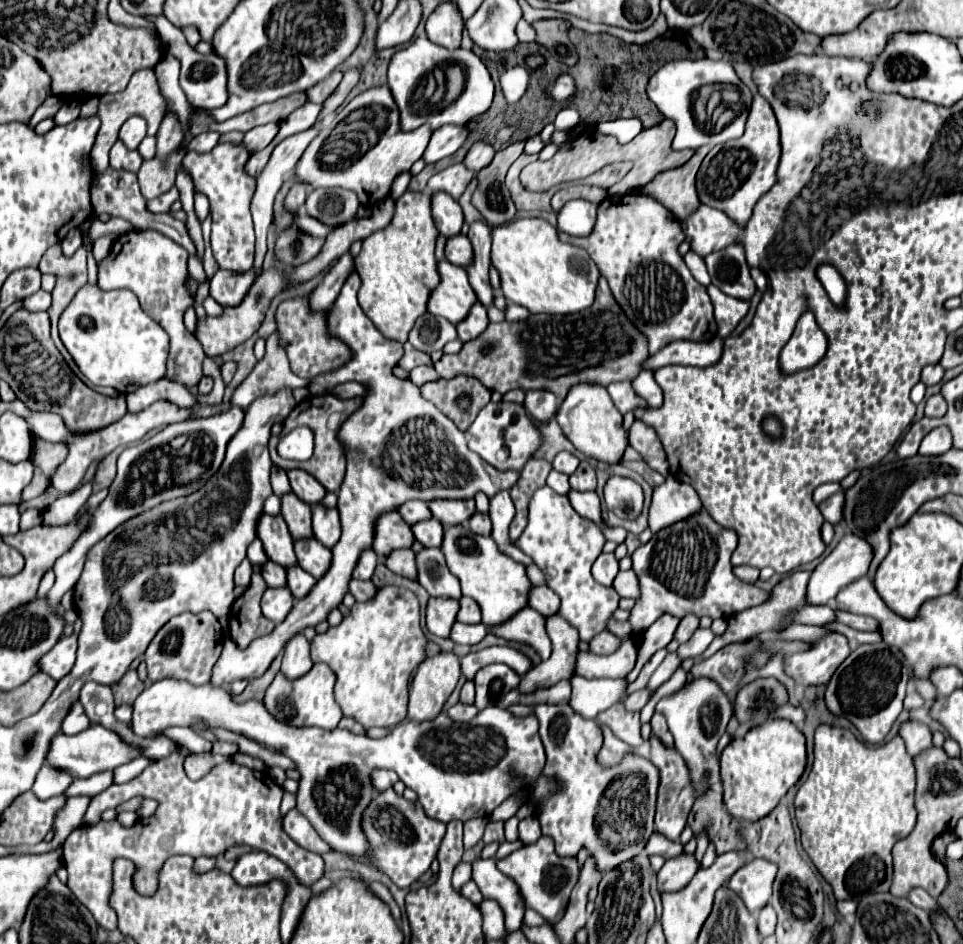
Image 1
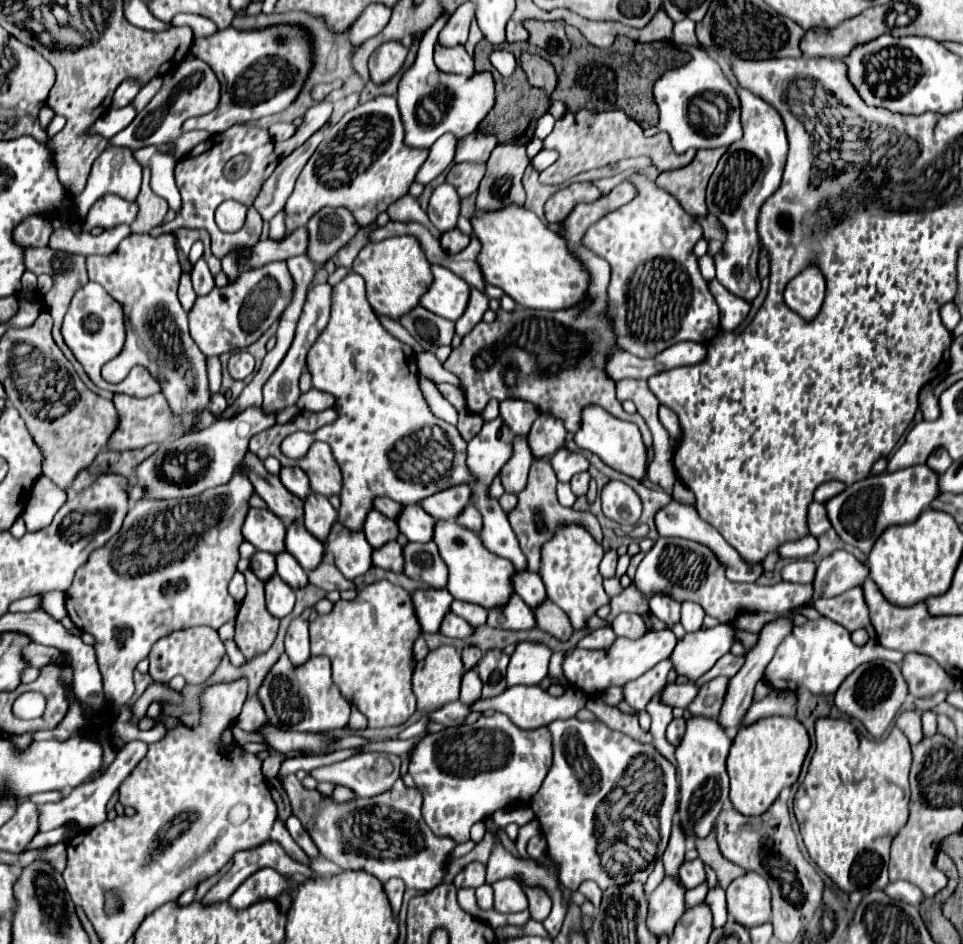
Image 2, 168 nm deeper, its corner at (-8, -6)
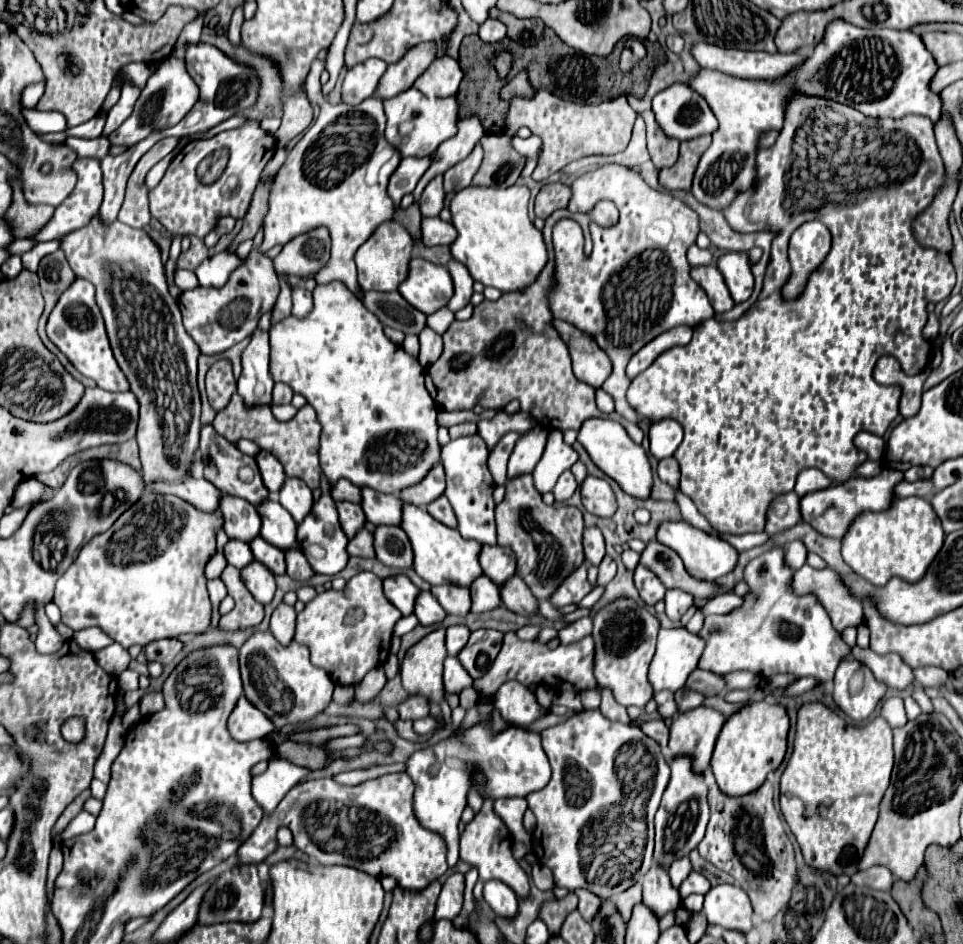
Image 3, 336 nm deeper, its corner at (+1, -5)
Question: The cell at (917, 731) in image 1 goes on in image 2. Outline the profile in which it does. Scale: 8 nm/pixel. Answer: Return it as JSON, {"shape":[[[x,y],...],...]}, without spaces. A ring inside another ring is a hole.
{"shape":[[[906,710],[900,712],[896,726],[906,734],[906,738],[910,740],[912,746],[920,744],[920,740],[924,740],[924,732],[922,732],[922,722],[920,722],[920,714],[916,710]]]}

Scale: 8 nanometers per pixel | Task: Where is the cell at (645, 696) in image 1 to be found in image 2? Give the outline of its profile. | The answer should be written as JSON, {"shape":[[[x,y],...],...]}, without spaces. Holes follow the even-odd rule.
{"shape":[[[688,682],[688,684],[668,684],[668,686],[664,686],[660,700],[664,700],[664,704],[668,704],[668,706],[686,708],[694,700],[696,694],[698,694],[698,686],[694,682]]]}

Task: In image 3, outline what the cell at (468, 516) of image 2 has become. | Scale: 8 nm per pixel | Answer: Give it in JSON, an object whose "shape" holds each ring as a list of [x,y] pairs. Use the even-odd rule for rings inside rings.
{"shape":[[[441,495],[439,499],[433,499],[433,501],[427,505],[427,511],[429,511],[439,523],[443,523],[443,525],[447,525],[447,527],[455,527],[455,523],[457,523],[457,519],[455,519],[455,515],[453,515],[453,509],[451,509],[451,505],[449,505],[449,501],[447,501],[445,495]]]}

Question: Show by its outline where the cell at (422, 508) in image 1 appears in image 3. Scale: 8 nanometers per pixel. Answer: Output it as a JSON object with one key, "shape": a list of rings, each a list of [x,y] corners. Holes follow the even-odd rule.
{"shape":[[[339,479],[333,487],[331,487],[331,497],[335,501],[351,501],[351,503],[361,503],[361,489],[357,485],[353,485],[347,479]]]}

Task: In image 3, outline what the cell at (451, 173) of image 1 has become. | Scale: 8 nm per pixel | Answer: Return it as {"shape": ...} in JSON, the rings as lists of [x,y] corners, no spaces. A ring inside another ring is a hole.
{"shape":[[[477,143],[475,149],[471,151],[471,155],[467,155],[467,159],[459,161],[459,165],[453,165],[449,171],[445,171],[445,191],[457,193],[457,191],[465,189],[467,185],[471,185],[471,179],[477,173],[481,159],[483,159],[483,149]]]}

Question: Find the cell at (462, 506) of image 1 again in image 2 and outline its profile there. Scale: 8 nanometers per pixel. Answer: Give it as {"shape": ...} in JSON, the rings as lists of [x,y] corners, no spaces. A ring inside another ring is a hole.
{"shape":[[[454,486],[448,490],[442,490],[426,500],[420,502],[420,506],[434,518],[434,520],[456,520],[460,516],[462,508],[470,504],[470,488],[468,486]]]}

